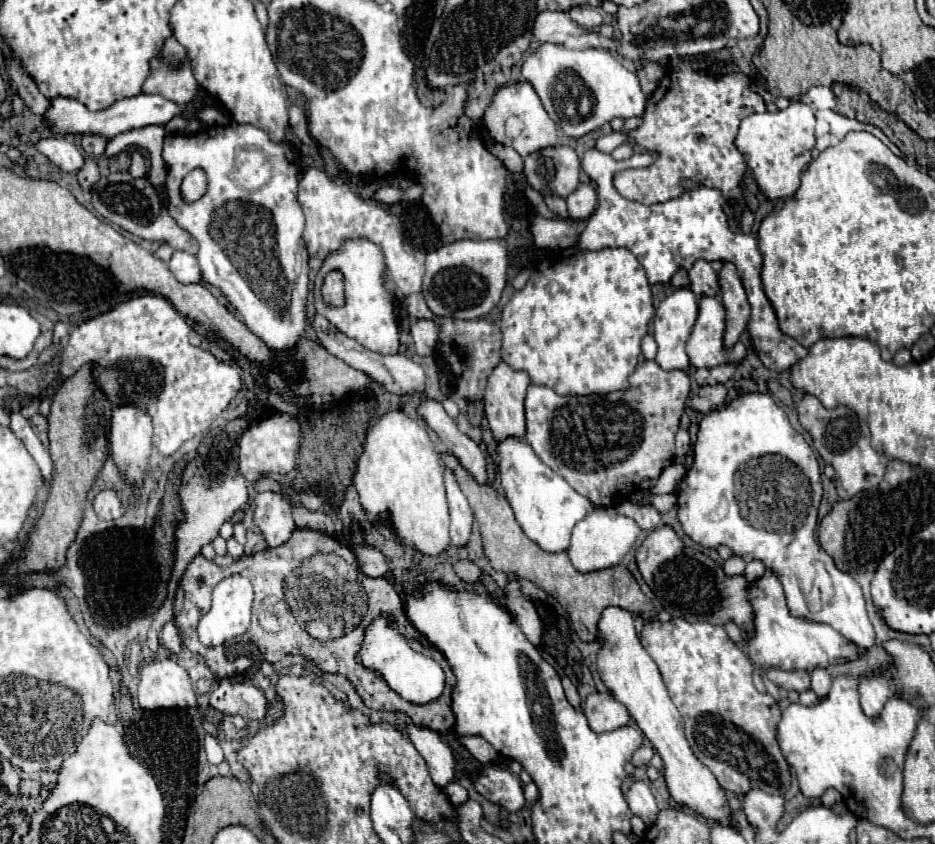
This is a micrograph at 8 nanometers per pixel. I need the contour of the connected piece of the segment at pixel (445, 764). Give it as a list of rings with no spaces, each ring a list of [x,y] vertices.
[[[408,725],[406,731],[408,731],[408,737],[414,743],[416,751],[424,757],[432,781],[440,789],[444,789],[448,783],[454,783],[458,777],[454,757],[452,757],[450,747],[446,743],[442,743],[440,735],[436,731],[416,727],[416,725]]]

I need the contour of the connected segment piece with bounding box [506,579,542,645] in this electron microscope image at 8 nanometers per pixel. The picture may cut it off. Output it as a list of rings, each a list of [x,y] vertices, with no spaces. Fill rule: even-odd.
[[[510,579],[506,583],[506,609],[516,619],[516,623],[520,623],[520,627],[528,635],[528,639],[532,639],[532,643],[540,645],[540,637],[542,637],[540,619],[538,619],[538,613],[536,613],[532,601],[522,593],[522,585],[518,579]]]

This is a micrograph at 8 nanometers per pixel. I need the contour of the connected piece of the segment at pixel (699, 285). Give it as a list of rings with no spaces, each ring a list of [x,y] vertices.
[[[696,261],[692,269],[688,271],[688,275],[690,275],[690,289],[696,295],[718,295],[720,293],[718,275],[708,261]]]

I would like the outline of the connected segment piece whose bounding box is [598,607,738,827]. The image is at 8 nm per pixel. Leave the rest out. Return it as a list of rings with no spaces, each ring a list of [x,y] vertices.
[[[608,607],[600,617],[598,629],[602,637],[602,649],[598,651],[600,677],[604,685],[612,691],[612,695],[628,709],[628,713],[638,723],[642,733],[648,737],[656,753],[662,757],[670,797],[676,803],[686,805],[694,813],[702,815],[706,821],[712,821],[714,825],[738,827],[726,791],[720,787],[714,773],[704,763],[700,763],[700,759],[692,753],[686,741],[684,719],[670,701],[656,663],[650,659],[650,655],[644,651],[636,637],[634,615],[620,607]]]

